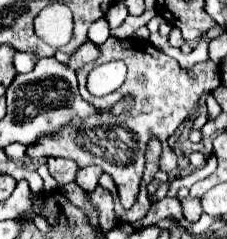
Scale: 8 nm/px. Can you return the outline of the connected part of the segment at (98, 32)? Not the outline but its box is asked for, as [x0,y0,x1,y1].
[88,20,110,44]

